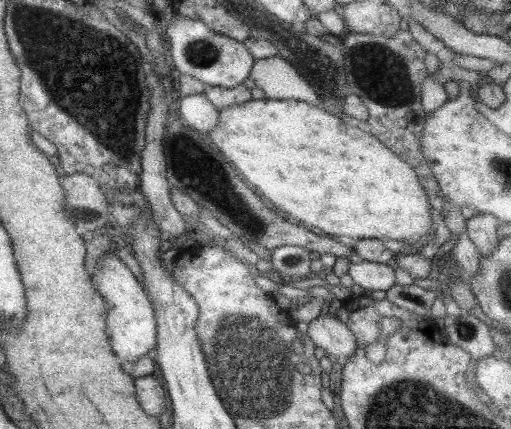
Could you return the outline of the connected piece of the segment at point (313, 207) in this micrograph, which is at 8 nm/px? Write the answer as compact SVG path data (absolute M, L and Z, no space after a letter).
M251 99L246 103L240 103L240 105L230 105L230 107L224 107L224 109L218 110L218 123L208 130L206 135L210 138L210 142L220 151L221 155L224 155L228 163L232 164L236 171L242 175L242 179L246 183L252 185L252 189L256 189L262 198L273 209L276 209L286 218L304 225L306 229L312 227L318 228L324 233L328 233L334 237L338 235L346 235L348 237L364 239L364 238L376 238L382 241L388 239L404 240L410 243L415 243L424 234L432 230L430 205L427 202L426 192L420 187L418 183L418 177L414 175L414 170L400 157L396 157L390 149L386 149L382 143L378 143L378 139L374 139L372 135L368 135L366 131L360 131L358 125L354 127L348 127L352 123L343 121L340 118L336 118L334 115L327 113L322 107L310 105L304 101L284 100L282 99Z

